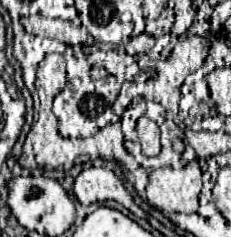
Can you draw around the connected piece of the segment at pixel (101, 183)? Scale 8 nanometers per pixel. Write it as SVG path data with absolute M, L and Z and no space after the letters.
M89 167L81 171L75 179L73 191L79 199L81 205L91 205L91 203L103 203L103 201L117 201L125 209L129 209L135 217L149 219L149 215L139 209L133 201L133 197L125 191L123 181L109 169L105 167Z

